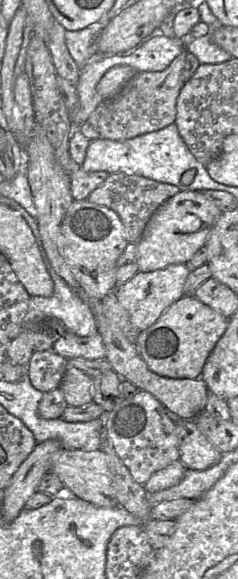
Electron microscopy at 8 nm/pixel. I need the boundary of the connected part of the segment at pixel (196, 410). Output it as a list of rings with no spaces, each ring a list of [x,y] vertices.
[[[105,315],[95,317],[98,332],[100,333],[105,349],[106,359],[112,369],[121,377],[133,383],[138,390],[144,390],[156,397],[162,405],[185,420],[194,419],[206,408],[208,388],[202,378],[175,379],[163,377],[149,369],[141,357],[136,342],[130,341],[118,326],[113,324]]]

